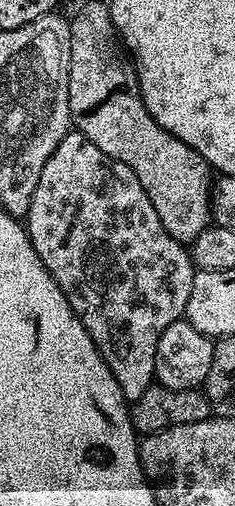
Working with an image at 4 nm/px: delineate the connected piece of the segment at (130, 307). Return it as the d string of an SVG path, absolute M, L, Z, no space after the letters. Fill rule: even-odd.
M69 131L64 136L62 143L58 143L54 155L50 155L46 167L42 167L42 179L38 179L38 187L30 199L26 228L34 251L38 251L38 259L42 259L42 263L46 267L46 271L50 271L54 283L58 283L58 287L66 295L74 315L78 315L78 319L82 323L82 327L86 327L90 339L94 339L106 367L110 367L114 379L118 379L118 387L122 387L125 401L131 403L142 399L145 391L156 381L158 339L162 339L162 331L166 331L166 327L170 327L170 323L184 317L186 303L190 299L194 266L189 250L181 242L175 241L166 231L166 227L162 227L162 219L158 219L158 211L154 211L154 203L150 203L146 191L142 191L142 183L138 183L134 171L130 171L130 167L126 167L126 163L118 163L107 157L102 151L98 151L98 147L94 147L94 143L90 143L90 139L86 139L75 131Z

